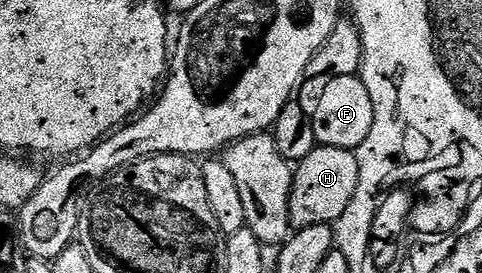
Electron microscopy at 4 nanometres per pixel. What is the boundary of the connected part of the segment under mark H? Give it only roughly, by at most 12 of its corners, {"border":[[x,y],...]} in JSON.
{"border":[[322,144],[296,165],[294,229],[332,225],[359,186],[356,151]]}

